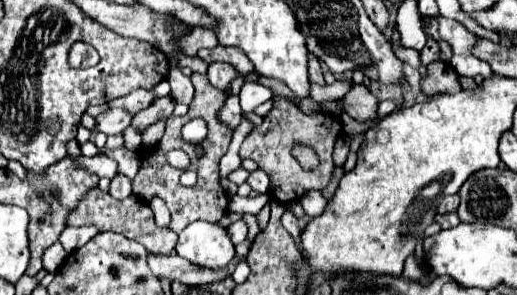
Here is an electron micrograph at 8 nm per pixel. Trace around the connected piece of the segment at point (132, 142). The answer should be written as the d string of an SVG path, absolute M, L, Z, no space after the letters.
M129 126L123 131L124 136L124 146L132 151L137 150L142 144L141 134L136 130L136 128L132 128Z

